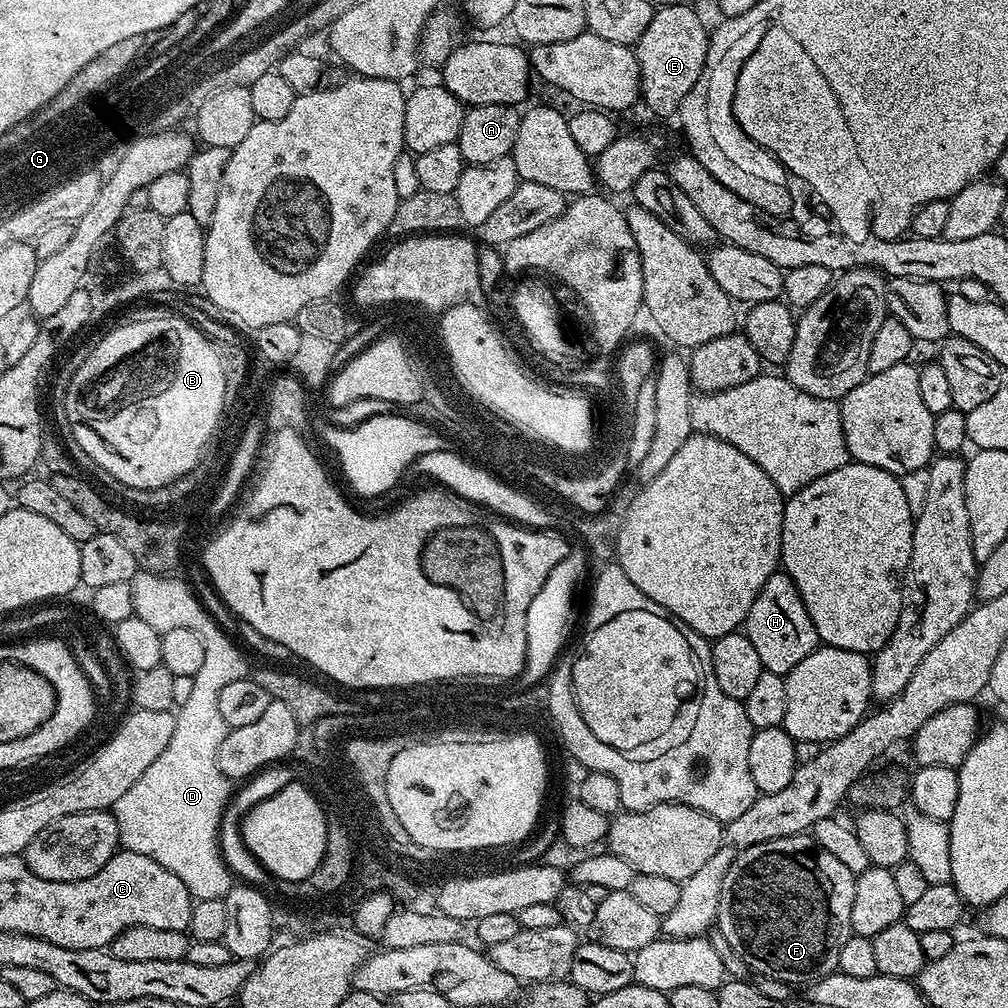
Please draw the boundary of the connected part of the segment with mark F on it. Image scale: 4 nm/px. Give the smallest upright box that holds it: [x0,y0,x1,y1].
[718,834,857,986]

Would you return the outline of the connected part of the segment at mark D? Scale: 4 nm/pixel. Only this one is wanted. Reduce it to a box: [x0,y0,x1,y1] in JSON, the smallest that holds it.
[114,570,250,901]

